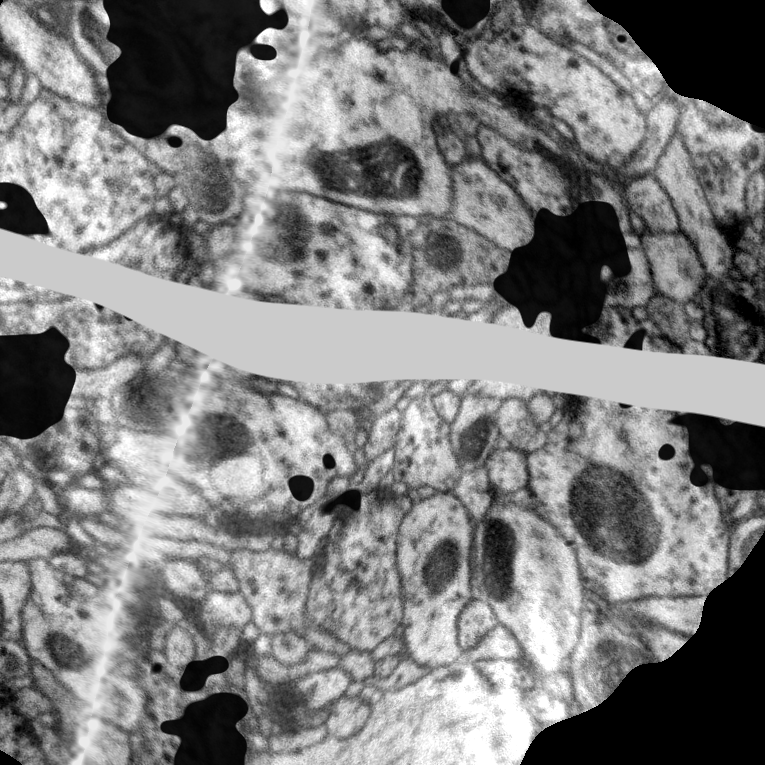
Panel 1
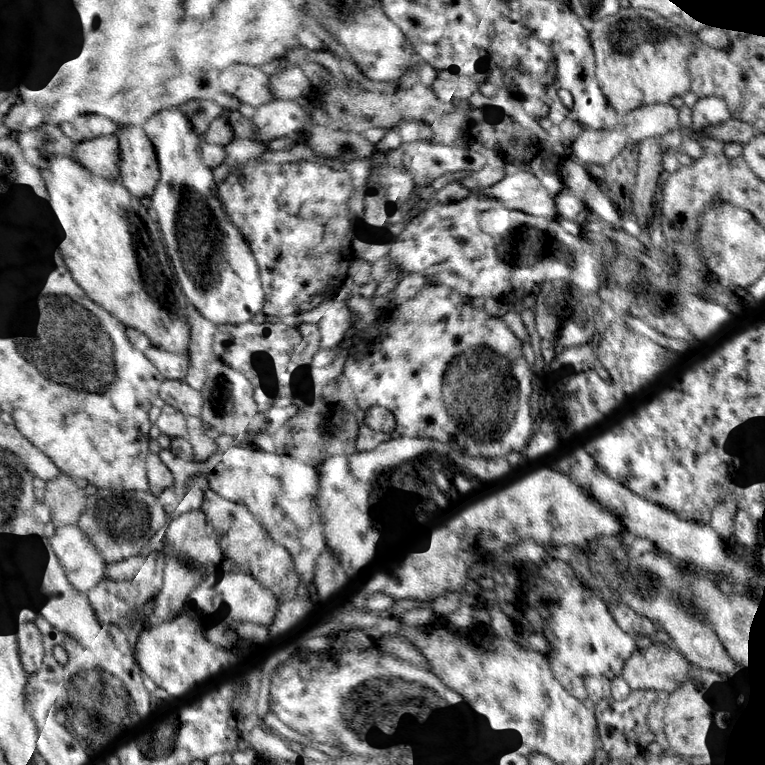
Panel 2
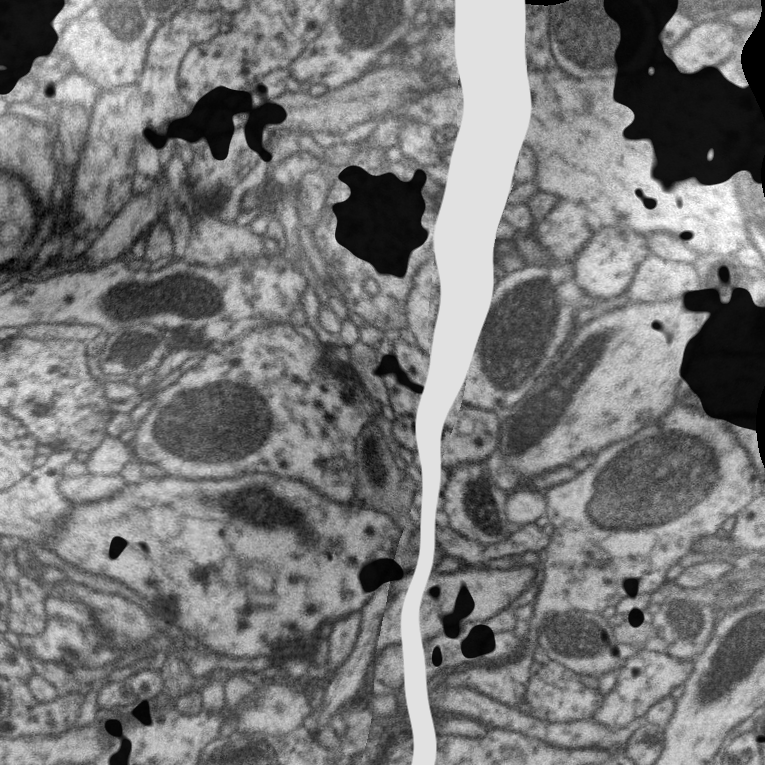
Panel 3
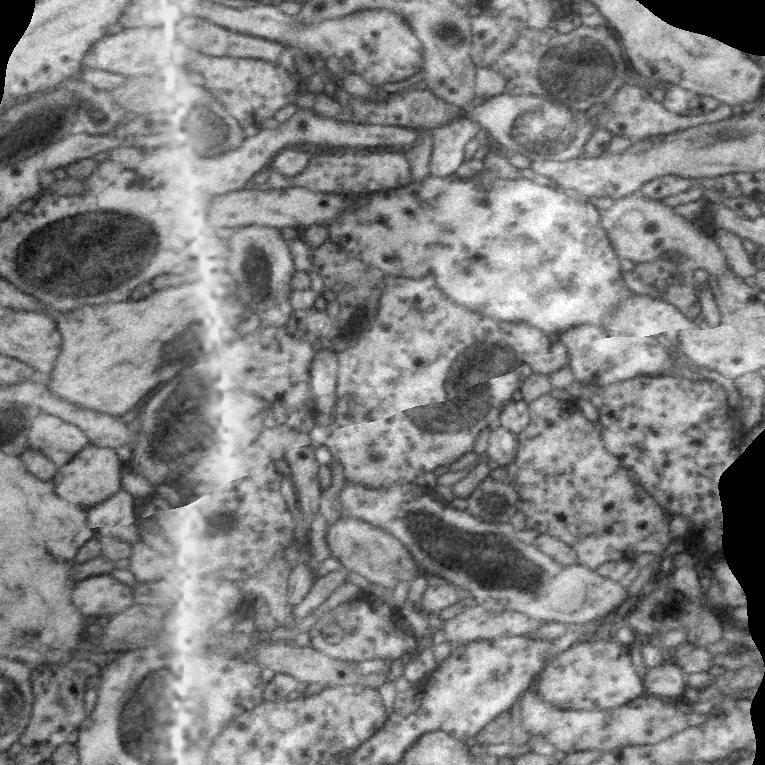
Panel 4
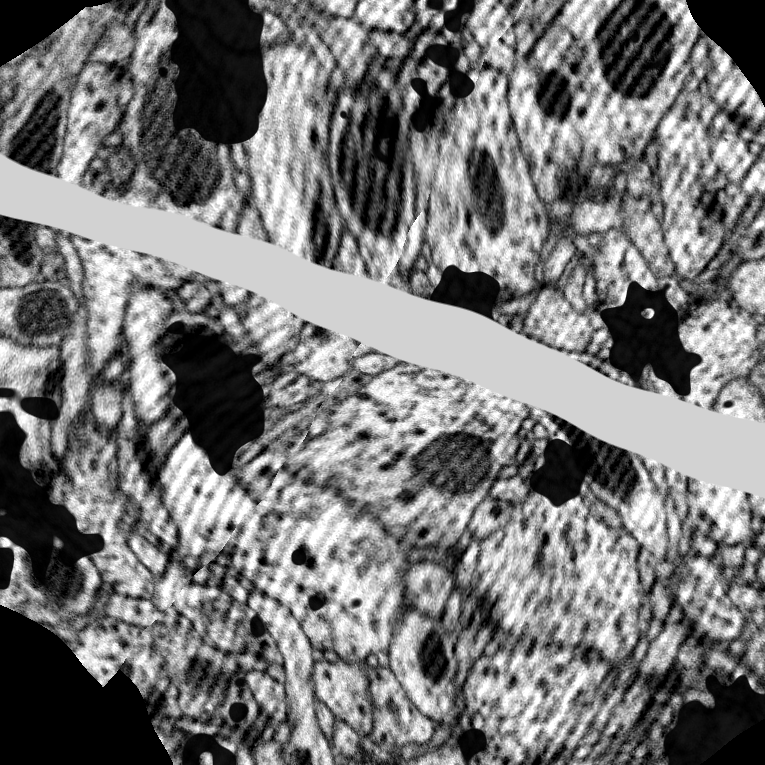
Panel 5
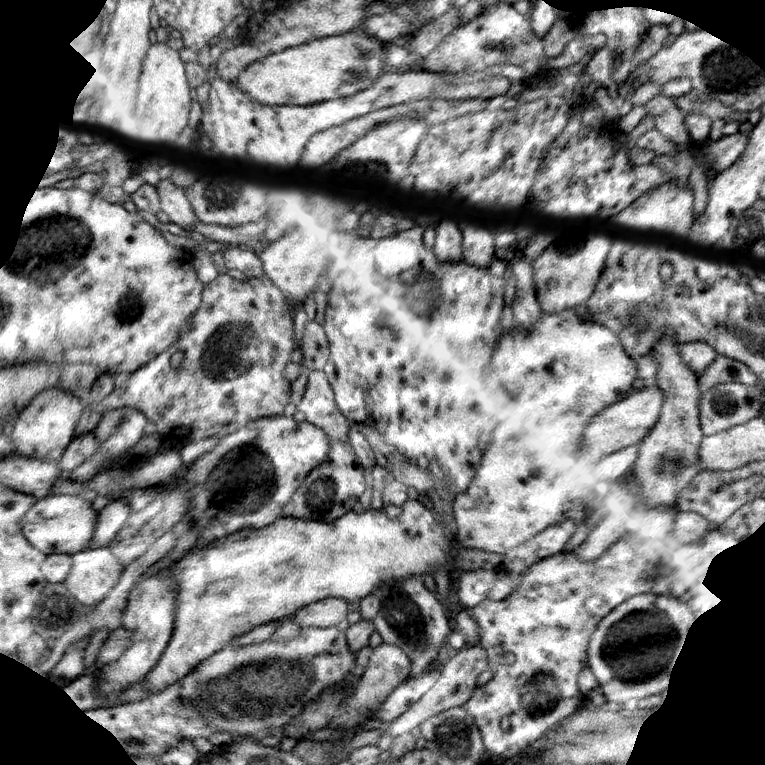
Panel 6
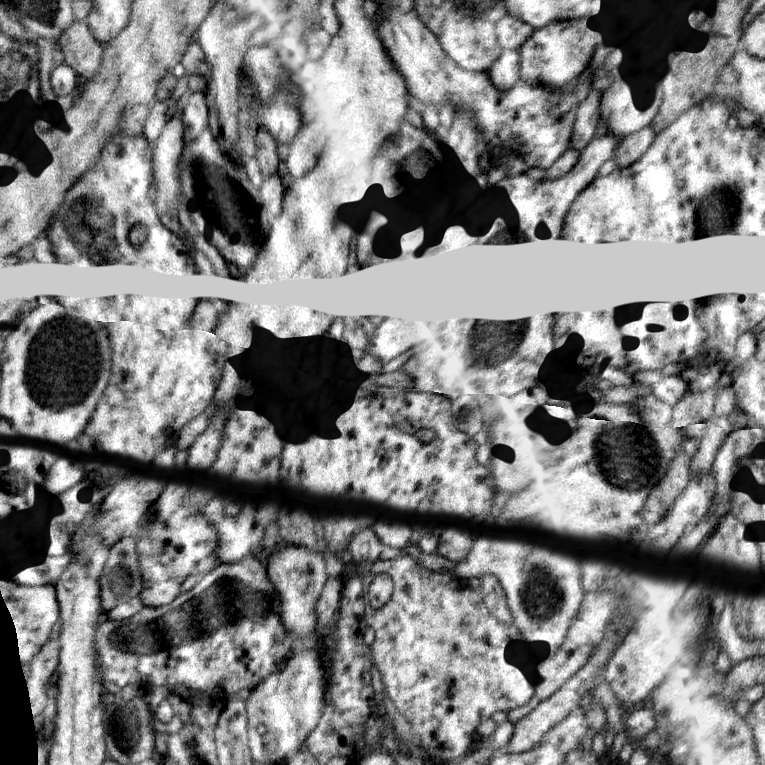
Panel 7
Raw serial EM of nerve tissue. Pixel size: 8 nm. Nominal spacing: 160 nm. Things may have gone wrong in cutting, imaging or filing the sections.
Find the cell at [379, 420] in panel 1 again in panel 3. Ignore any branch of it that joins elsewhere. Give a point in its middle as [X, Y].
[362, 360]

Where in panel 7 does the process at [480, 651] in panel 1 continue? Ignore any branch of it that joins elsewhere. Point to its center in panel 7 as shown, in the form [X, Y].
[471, 44]

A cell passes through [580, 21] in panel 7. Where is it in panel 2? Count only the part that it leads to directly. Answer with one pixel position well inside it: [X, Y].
[141, 171]

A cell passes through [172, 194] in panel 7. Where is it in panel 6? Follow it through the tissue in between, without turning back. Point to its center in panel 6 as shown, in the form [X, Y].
[457, 681]

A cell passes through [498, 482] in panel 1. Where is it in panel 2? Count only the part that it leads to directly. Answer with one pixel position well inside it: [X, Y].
[173, 366]

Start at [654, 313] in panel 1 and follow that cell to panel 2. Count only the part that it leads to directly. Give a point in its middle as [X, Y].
[65, 500]

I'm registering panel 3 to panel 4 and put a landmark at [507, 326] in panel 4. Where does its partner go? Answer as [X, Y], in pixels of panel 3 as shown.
[222, 484]

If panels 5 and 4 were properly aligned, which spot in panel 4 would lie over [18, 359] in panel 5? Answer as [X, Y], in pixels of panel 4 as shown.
[228, 86]

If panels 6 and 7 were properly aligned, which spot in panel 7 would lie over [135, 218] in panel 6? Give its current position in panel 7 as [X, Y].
[666, 359]

